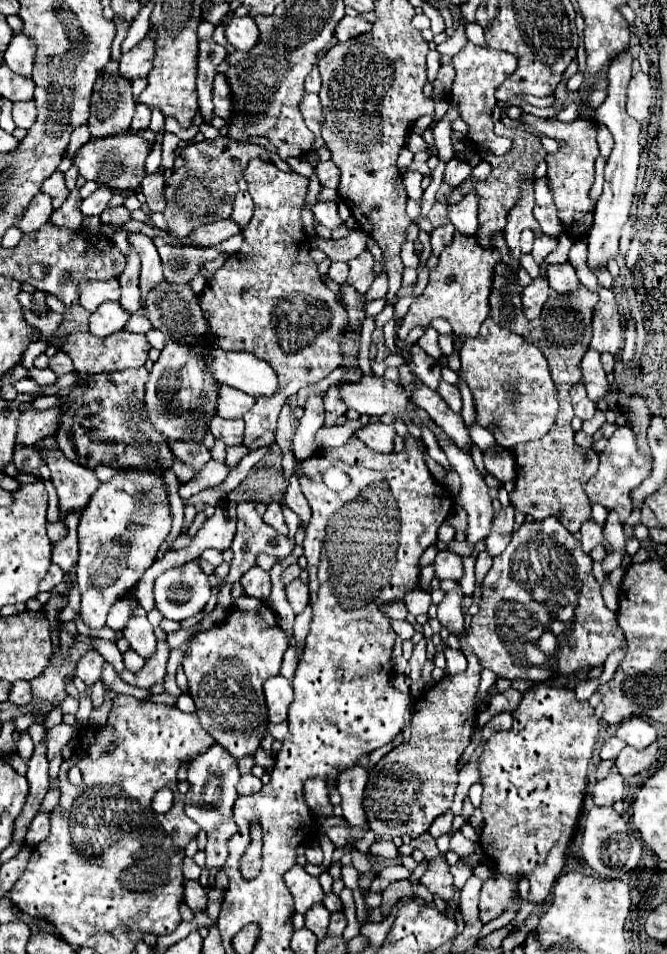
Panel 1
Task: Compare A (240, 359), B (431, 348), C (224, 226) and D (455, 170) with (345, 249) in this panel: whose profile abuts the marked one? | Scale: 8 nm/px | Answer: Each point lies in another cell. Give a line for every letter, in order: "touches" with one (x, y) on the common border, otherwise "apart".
A: apart
B: apart
C: apart
D: apart

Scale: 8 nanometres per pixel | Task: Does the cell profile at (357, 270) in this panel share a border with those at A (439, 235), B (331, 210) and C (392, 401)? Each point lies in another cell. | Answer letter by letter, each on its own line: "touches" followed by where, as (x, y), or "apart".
A: apart
B: apart
C: apart

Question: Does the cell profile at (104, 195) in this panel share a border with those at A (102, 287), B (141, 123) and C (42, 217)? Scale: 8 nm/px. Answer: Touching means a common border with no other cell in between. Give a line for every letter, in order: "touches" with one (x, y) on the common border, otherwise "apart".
A: apart
B: apart
C: apart

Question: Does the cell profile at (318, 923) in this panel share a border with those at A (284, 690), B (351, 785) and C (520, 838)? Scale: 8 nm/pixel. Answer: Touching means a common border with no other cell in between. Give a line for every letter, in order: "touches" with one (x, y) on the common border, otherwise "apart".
A: apart
B: apart
C: apart

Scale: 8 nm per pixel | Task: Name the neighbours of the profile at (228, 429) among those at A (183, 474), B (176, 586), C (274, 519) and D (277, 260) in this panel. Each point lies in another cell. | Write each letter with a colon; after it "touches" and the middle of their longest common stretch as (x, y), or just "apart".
A: apart
B: apart
C: apart
D: touches (243, 430)

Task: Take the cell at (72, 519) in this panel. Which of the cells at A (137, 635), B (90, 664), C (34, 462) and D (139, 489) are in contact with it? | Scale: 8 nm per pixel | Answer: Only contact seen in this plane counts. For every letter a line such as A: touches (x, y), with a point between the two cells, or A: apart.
A: apart
B: apart
C: apart
D: touches (78, 539)

